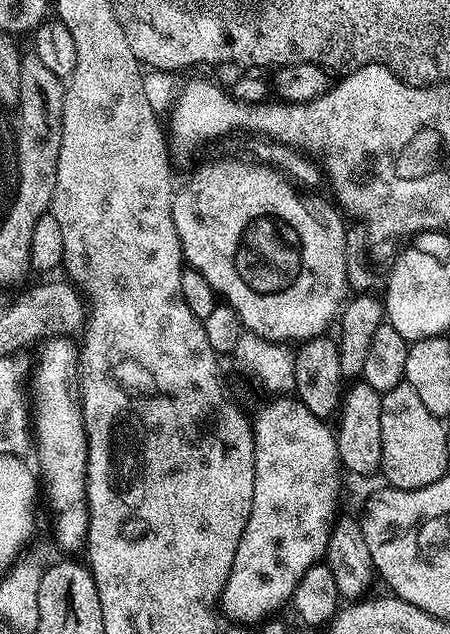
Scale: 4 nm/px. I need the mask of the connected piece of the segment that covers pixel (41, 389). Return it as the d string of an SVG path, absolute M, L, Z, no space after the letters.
M68 339L49 340L40 357L40 370L35 370L36 397L34 393L34 445L40 449L40 469L42 479L48 483L48 499L57 513L56 541L64 549L85 548L88 540L88 436L84 430L84 414L81 402L74 392L74 382L78 377L78 349Z

